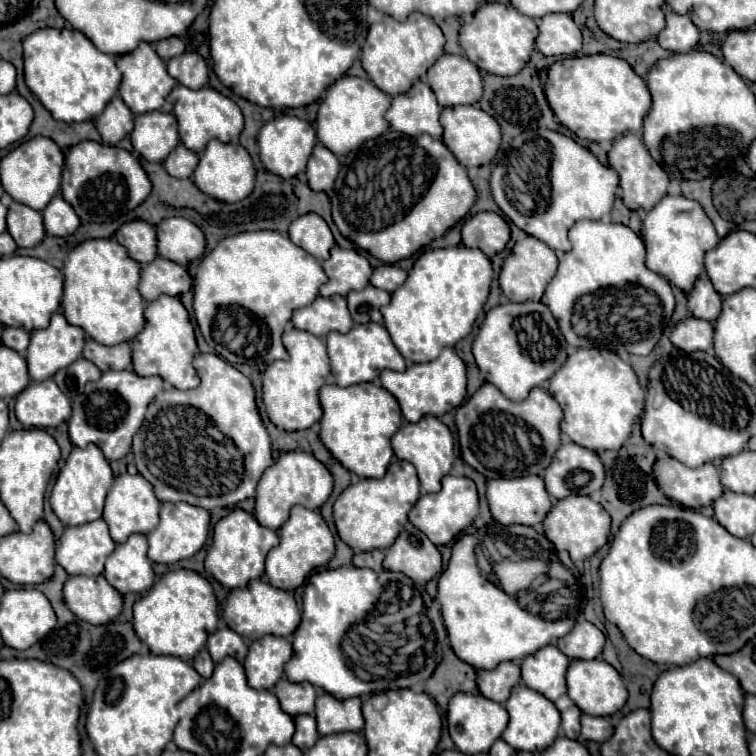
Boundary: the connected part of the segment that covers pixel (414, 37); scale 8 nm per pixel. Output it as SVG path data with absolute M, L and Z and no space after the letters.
M368 3L368 37L362 47L362 67L370 81L386 95L400 95L422 77L428 67L444 53L444 35L440 27L422 13L408 15L406 21L396 21Z

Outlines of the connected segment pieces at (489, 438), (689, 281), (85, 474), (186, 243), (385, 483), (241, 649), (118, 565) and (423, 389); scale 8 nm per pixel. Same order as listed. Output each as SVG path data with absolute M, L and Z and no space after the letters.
M484 383L456 413L462 459L486 479L542 475L560 445L560 421L562 407L544 389L534 387L524 401L514 403Z
M664 195L642 221L640 235L646 245L646 267L684 293L690 293L694 279L702 275L706 251L714 249L720 241L700 203L686 199L684 195Z
M88 445L84 449L74 447L52 489L50 507L56 513L56 517L68 527L76 527L76 525L84 525L94 519L100 519L104 499L108 489L112 487L112 481L114 481L114 475L112 475L110 463L104 459L102 451L96 445Z
M170 217L156 225L158 255L186 267L204 253L204 233L182 217Z
M392 459L382 479L360 479L342 491L334 503L334 523L338 537L354 551L386 549L408 523L408 513L420 497L420 483L412 463Z
M220 629L214 635L210 635L208 651L210 651L214 663L220 663L228 655L238 659L238 663L242 663L248 653L248 645L238 633L234 633L230 629Z
M130 535L126 543L116 545L106 559L106 581L120 593L146 593L154 583L152 563L146 555L146 537Z
M444 347L440 357L430 363L408 365L404 373L386 369L380 373L380 381L382 387L386 387L386 391L390 391L398 399L402 417L410 423L418 423L418 419L422 419L424 415L442 417L444 413L460 407L466 397L466 367L452 347Z

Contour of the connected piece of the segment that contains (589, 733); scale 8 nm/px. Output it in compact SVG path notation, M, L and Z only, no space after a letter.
M582 715L580 723L582 723L582 739L590 739L590 741L598 741L598 743L606 741L614 731L612 723L606 717Z

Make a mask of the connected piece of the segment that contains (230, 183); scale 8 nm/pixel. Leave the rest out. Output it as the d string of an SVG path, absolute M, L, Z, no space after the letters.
M212 139L206 147L206 151L200 155L200 163L194 171L194 183L196 187L210 195L212 199L224 201L224 203L238 203L244 197L248 197L254 189L254 165L248 155L248 151L242 145L224 145L218 139Z

